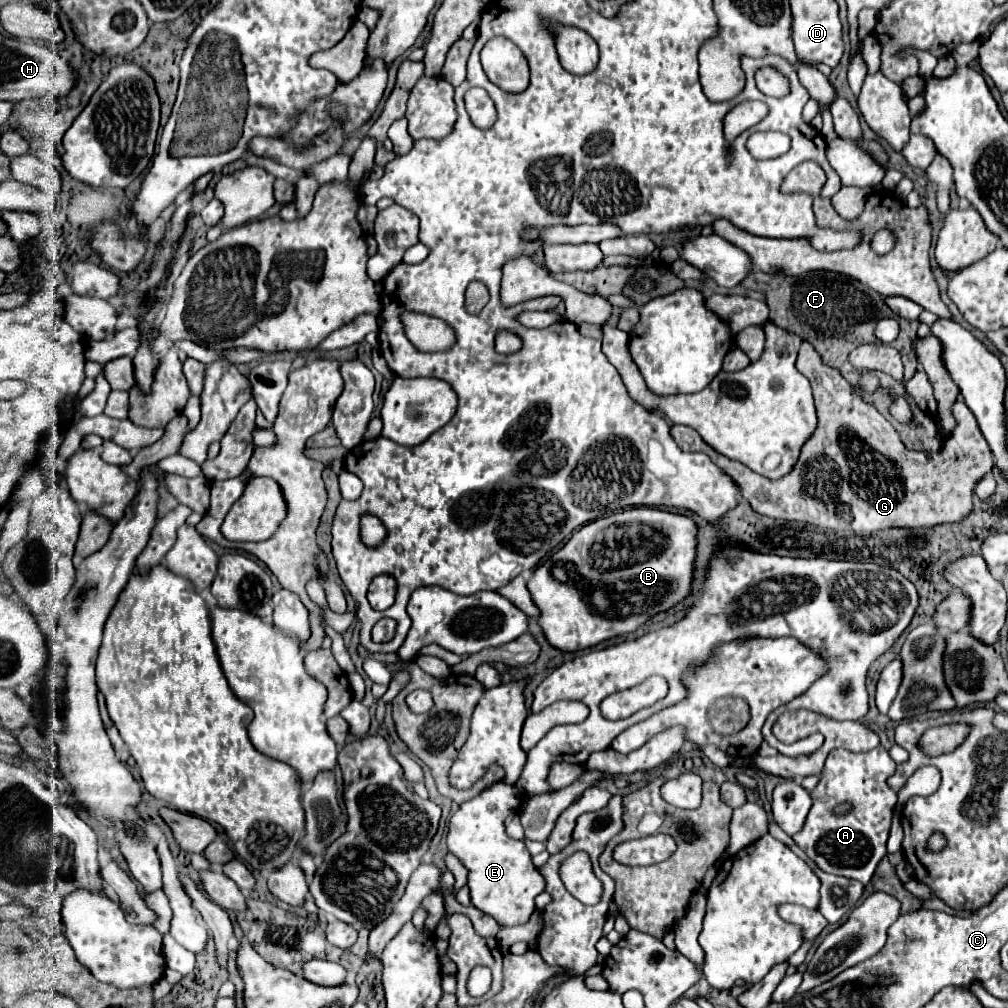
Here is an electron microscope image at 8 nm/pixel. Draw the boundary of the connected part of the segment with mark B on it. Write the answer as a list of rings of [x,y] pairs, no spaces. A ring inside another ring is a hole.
[[[631,508],[609,518],[599,518],[571,536],[571,540],[543,562],[527,582],[533,602],[541,610],[539,626],[551,646],[577,652],[621,634],[631,634],[659,612],[671,610],[691,594],[697,556],[697,524],[693,518],[659,508]],[[623,580],[623,604],[609,600],[609,586]]]

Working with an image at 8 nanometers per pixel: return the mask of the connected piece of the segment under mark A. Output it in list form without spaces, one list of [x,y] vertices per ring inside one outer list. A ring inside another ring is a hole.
[[[879,746],[875,750],[863,752],[863,754],[855,754],[843,748],[831,750],[825,762],[825,768],[821,772],[821,780],[815,786],[815,790],[811,792],[813,798],[813,808],[807,816],[807,822],[803,826],[801,832],[797,832],[793,836],[795,844],[827,874],[837,874],[837,876],[845,876],[845,878],[855,878],[863,884],[867,884],[879,864],[879,860],[887,854],[885,850],[885,842],[889,836],[889,828],[891,828],[891,818],[893,818],[893,808],[897,804],[897,794],[887,786],[887,778],[895,772],[895,762],[889,756],[887,748]],[[839,804],[849,804],[849,812],[845,814],[835,814],[835,808]]]

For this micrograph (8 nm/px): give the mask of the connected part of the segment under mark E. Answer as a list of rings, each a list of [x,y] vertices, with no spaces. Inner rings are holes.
[[[497,782],[485,788],[473,800],[467,800],[451,816],[447,832],[447,848],[469,870],[471,902],[477,910],[497,920],[499,926],[525,924],[535,910],[535,896],[545,890],[541,872],[533,866],[531,854],[523,842],[513,840],[505,832],[505,818],[519,808],[519,792],[515,786]]]

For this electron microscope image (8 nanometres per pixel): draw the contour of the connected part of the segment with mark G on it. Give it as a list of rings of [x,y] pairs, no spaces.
[[[807,342],[801,344],[797,370],[811,382],[819,426],[803,446],[793,472],[785,478],[763,478],[741,462],[717,454],[689,426],[673,426],[673,440],[685,452],[705,452],[713,464],[733,478],[751,508],[769,518],[799,520],[831,530],[879,532],[889,528],[933,528],[959,522],[973,512],[973,488],[991,472],[993,458],[975,416],[963,400],[951,409],[957,428],[945,438],[943,448],[939,452],[913,452],[903,446],[891,422],[873,404],[865,402],[839,370],[823,364],[819,352]]]

